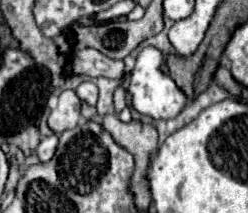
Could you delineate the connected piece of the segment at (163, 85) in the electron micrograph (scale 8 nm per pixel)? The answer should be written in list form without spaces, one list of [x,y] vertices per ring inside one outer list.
[[[145,46],[137,56],[137,64],[131,74],[131,84],[127,88],[127,92],[131,94],[133,108],[143,116],[151,116],[153,120],[175,118],[183,110],[183,106],[187,104],[187,96],[175,86],[173,78],[167,72],[163,72],[163,58],[165,56],[159,48]]]

